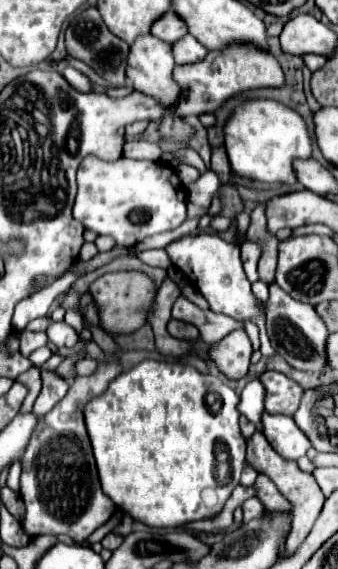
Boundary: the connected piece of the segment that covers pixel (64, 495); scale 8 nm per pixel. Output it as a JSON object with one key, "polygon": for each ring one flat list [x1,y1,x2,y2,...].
{"polygon":[[106,361,98,363,98,369,90,377,76,377,66,397,56,403,56,407,44,415,44,423,36,427,36,435,32,435,22,457,20,477,20,497,26,503,22,529,26,535,68,535,76,543,82,543,116,511,114,501,108,499,100,487,82,407,88,399,100,395,120,371,120,361]]}

